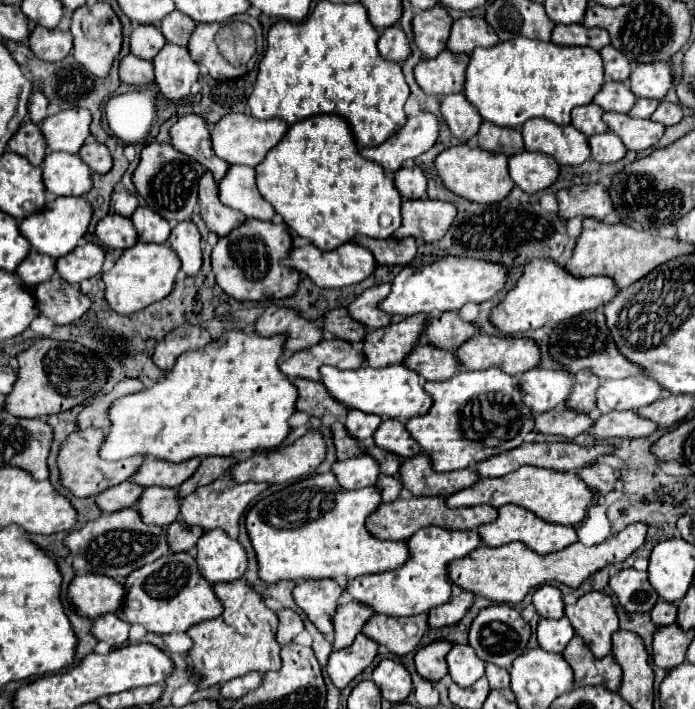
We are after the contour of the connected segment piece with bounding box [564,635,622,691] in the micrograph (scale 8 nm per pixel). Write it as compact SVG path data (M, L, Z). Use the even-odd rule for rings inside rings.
M574 635L564 649L564 657L574 669L574 679L578 685L604 685L606 689L618 691L622 683L622 669L612 655L596 659L592 651L584 645L580 635Z

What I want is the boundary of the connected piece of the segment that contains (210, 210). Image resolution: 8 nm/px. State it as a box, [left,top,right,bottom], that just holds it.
[198,171,246,237]

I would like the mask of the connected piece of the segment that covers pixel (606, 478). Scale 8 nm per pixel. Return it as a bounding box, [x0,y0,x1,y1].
[576,461,618,495]

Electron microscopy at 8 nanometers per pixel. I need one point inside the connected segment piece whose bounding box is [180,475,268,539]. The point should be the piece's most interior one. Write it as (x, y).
(220, 505)

